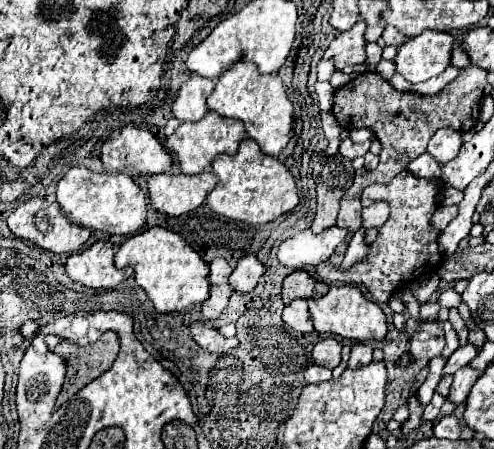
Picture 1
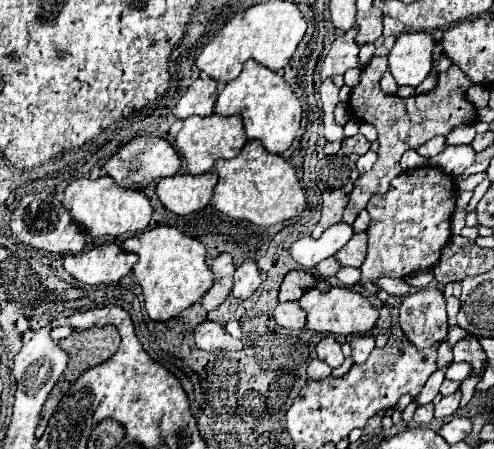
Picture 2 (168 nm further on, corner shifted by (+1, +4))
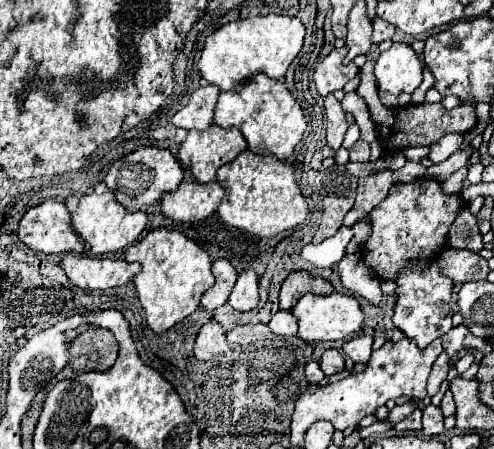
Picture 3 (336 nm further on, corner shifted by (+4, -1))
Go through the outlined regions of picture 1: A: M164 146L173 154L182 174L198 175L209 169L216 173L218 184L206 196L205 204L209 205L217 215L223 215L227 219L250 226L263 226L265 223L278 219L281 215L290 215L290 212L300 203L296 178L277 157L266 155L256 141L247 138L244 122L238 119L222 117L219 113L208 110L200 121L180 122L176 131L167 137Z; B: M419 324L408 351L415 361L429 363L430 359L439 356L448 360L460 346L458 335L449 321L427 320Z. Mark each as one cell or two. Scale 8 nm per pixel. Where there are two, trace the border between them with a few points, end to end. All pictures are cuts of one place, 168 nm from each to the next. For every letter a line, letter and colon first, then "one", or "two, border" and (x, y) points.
A: two, border (246, 138), (239, 143), (234, 154), (223, 153), (217, 155), (211, 161), (210, 168)
B: two, border (442, 323), (445, 344), (441, 355)

